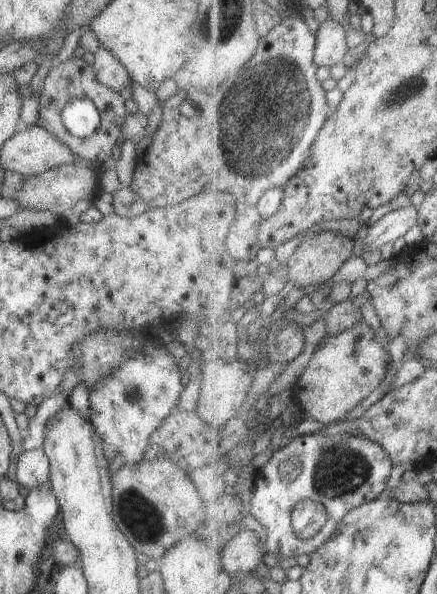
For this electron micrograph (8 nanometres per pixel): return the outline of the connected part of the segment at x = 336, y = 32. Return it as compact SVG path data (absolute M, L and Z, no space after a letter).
M331 17L326 19L315 33L317 37L315 62L327 68L342 63L346 53L350 51L346 34L347 29L344 29L340 22Z

